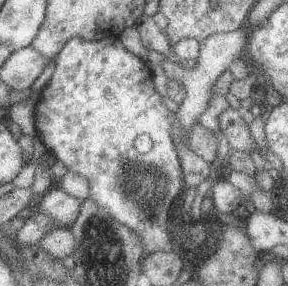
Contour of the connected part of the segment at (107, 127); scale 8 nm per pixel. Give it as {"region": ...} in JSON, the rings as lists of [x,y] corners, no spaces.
{"region":[[[115,35],[95,39],[89,41],[85,37],[73,37],[71,41],[56,55],[54,59],[56,68],[50,82],[42,89],[42,96],[37,105],[37,129],[39,129],[40,141],[50,150],[59,161],[65,166],[67,171],[75,172],[83,175],[89,185],[91,185],[91,197],[97,199],[97,203],[109,213],[113,215],[117,221],[121,221],[125,227],[131,227],[135,233],[139,233],[143,247],[145,247],[145,256],[151,253],[158,252],[161,249],[168,247],[167,235],[167,219],[171,213],[171,205],[175,201],[175,197],[183,191],[187,185],[185,183],[180,154],[178,153],[177,144],[172,137],[173,124],[176,123],[178,115],[167,109],[165,103],[161,99],[163,96],[159,95],[153,83],[153,73],[147,67],[150,63],[145,63],[143,59],[137,57],[125,49],[125,45],[121,43]]]}

